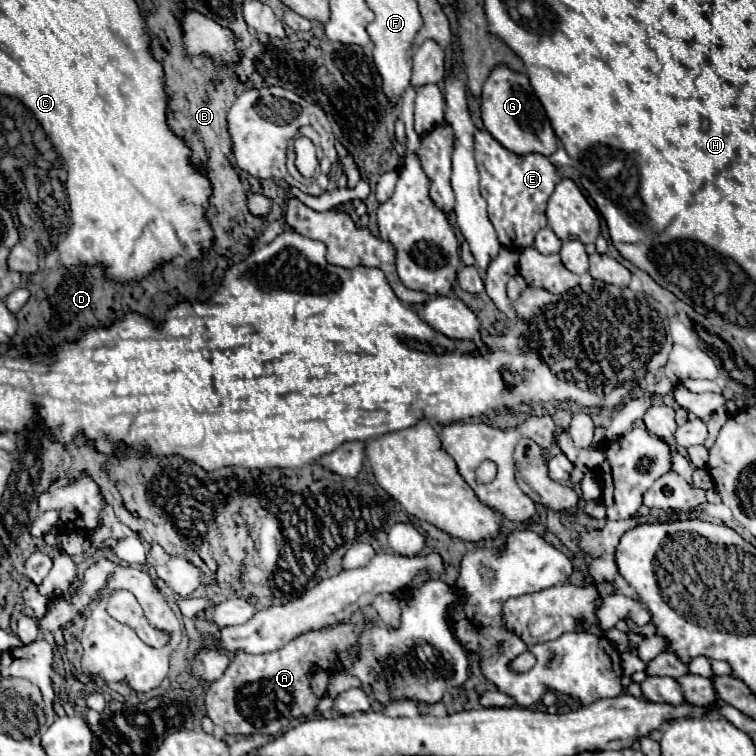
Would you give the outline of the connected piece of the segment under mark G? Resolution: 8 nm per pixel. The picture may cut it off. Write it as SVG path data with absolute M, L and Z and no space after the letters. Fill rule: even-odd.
M507 66L493 68L489 78L485 80L481 96L481 118L485 128L493 134L493 138L513 154L539 152L543 156L551 156L557 150L555 132L547 120L541 102L533 94L529 78L525 74L509 70Z

